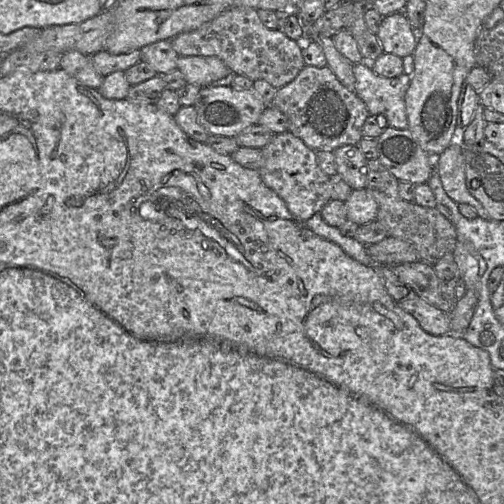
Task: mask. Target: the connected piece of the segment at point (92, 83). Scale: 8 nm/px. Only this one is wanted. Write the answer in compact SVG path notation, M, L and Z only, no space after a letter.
M78 51L63 53L60 69L92 89L99 89L104 80L104 77L94 68L91 56Z

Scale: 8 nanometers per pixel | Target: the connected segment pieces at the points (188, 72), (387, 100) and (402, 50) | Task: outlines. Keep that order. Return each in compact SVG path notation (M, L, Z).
M179 56L177 69L188 84L201 88L210 86L214 81L232 73L226 64L215 56Z
M364 63L354 64L353 73L354 92L365 103L369 114L381 117L389 127L408 128L405 95L411 77L405 73L393 78L383 77Z
M403 12L383 17L376 35L383 52L401 58L412 55L418 42L418 34L412 29Z

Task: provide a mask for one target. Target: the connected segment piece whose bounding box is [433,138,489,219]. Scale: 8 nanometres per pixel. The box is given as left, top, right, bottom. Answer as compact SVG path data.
M458 138L451 142L442 153L435 156L433 169L438 172L442 186L452 200L472 206L478 217L489 219L489 215L481 203L467 190L463 147Z

